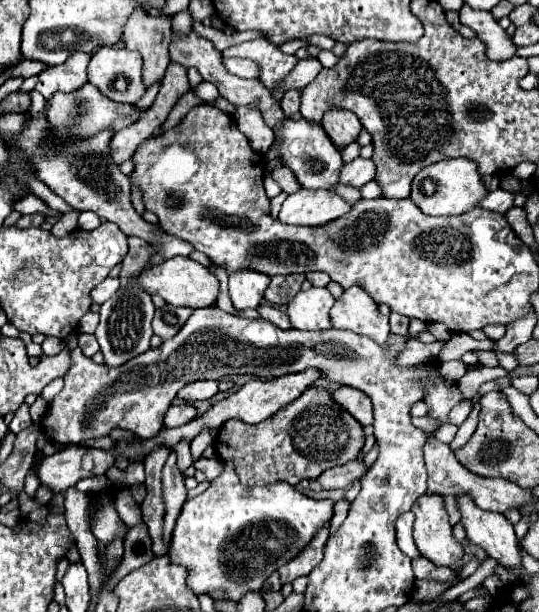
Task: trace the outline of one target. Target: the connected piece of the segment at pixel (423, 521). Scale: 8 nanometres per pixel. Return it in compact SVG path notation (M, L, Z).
M424 493L414 505L414 541L422 551L422 557L434 565L456 569L456 561L462 557L462 545L452 537L452 525L444 509L444 497L436 493Z

